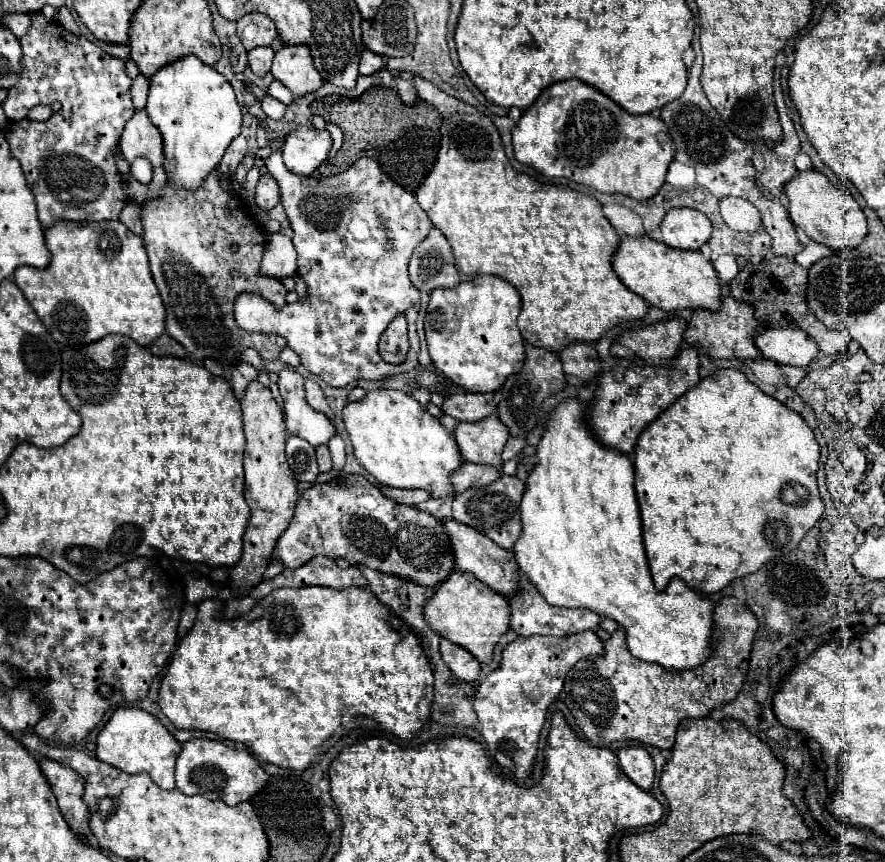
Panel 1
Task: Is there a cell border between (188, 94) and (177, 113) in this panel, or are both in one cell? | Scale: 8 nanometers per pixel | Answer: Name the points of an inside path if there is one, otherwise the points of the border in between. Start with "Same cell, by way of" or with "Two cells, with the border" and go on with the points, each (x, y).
Same cell, by way of (177, 109)

